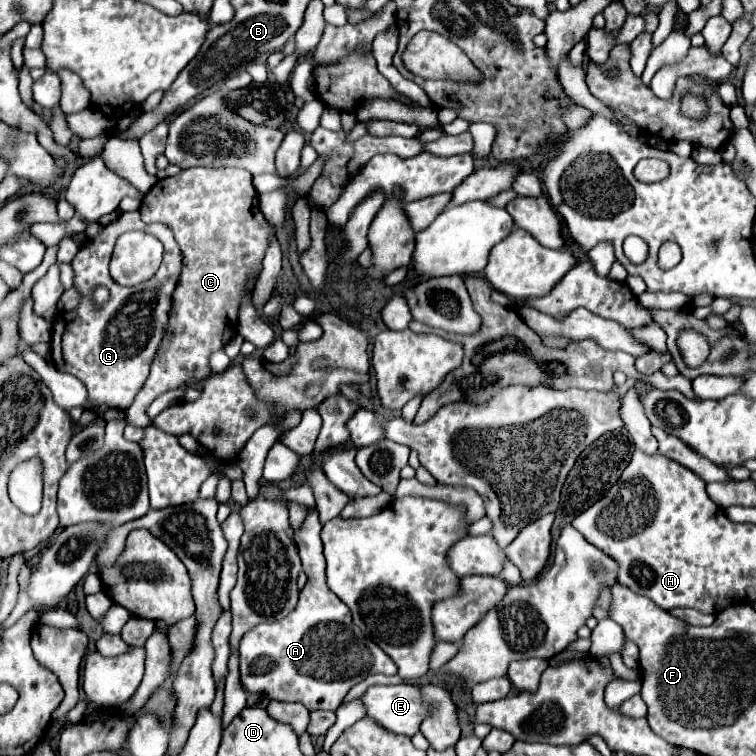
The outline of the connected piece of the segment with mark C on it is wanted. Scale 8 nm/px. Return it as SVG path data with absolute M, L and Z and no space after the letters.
M188 168L176 176L158 180L142 200L142 220L146 224L168 224L184 256L180 284L174 290L168 330L152 360L150 378L136 396L134 404L126 410L128 424L146 428L150 424L146 410L156 396L190 382L202 382L212 374L210 356L224 348L238 332L238 310L246 294L246 282L250 276L258 278L262 270L262 258L270 244L268 238L274 234L274 226L260 212L252 174L248 174L244 168Z

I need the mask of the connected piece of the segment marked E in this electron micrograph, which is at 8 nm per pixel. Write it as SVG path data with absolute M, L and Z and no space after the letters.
M410 684L372 686L362 696L368 716L392 732L414 736L430 716L430 704L422 692Z

